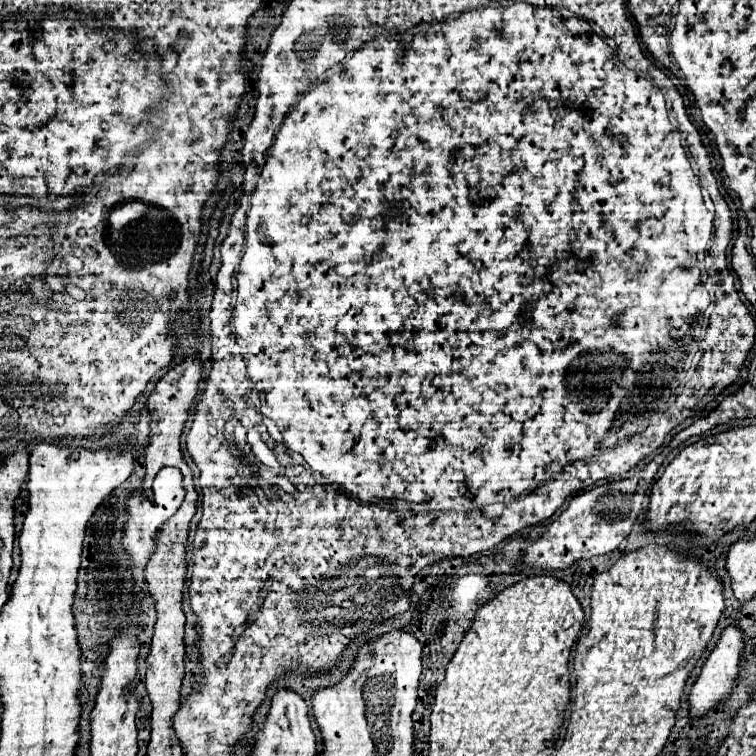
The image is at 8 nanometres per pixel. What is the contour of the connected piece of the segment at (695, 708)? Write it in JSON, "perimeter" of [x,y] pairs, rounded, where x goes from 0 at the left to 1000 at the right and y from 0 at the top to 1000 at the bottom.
{"perimeter":[[[964,827],[956,832],[946,858],[938,864],[927,882],[927,893],[914,909],[911,917],[911,946],[914,948],[933,948],[938,940],[946,940],[948,933],[954,933],[956,925],[962,925],[975,906],[975,890],[978,890],[978,874],[983,864],[983,835],[972,827]]]}

